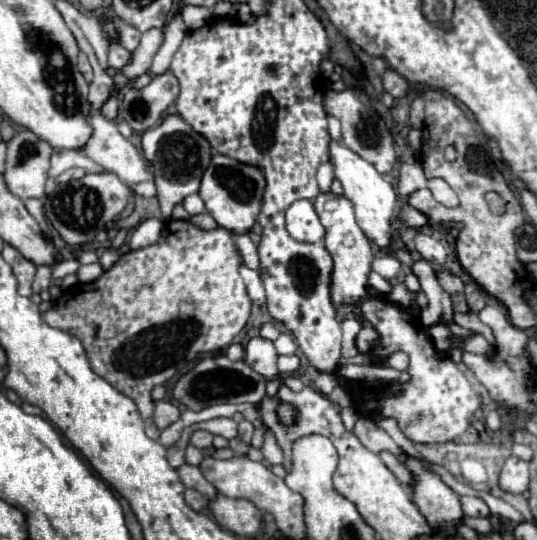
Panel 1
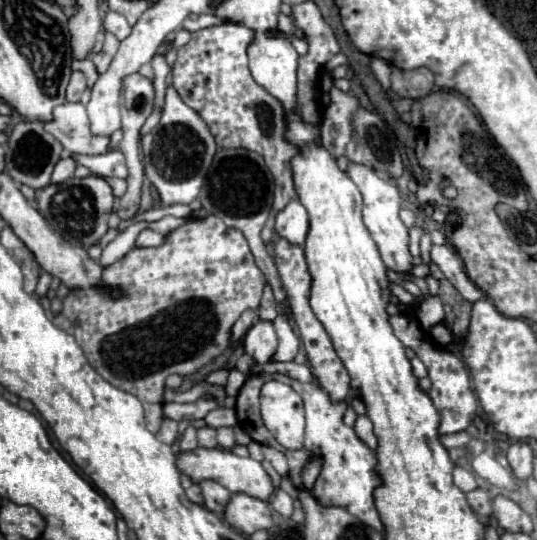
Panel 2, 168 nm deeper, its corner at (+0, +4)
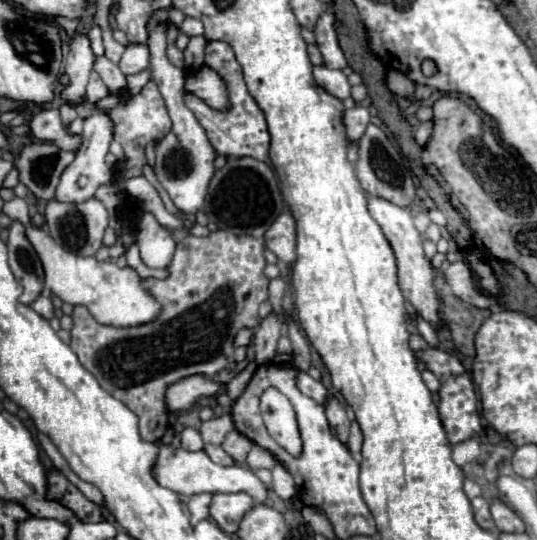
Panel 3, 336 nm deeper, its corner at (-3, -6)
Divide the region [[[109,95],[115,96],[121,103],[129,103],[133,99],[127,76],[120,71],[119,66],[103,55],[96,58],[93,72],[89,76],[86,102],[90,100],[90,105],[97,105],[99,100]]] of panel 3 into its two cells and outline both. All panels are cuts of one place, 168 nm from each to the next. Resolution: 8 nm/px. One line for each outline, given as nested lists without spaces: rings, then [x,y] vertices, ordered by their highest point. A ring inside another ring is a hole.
[[[105,55],[96,58],[93,71],[100,74],[104,84],[108,87],[109,95],[115,96],[121,103],[129,103],[130,99],[133,99],[127,76],[120,71],[119,66],[108,60]]]
[[[93,71],[89,76],[89,82],[86,88],[86,102],[90,100],[90,105],[97,105],[99,100],[109,96],[108,87],[104,84],[100,74]]]

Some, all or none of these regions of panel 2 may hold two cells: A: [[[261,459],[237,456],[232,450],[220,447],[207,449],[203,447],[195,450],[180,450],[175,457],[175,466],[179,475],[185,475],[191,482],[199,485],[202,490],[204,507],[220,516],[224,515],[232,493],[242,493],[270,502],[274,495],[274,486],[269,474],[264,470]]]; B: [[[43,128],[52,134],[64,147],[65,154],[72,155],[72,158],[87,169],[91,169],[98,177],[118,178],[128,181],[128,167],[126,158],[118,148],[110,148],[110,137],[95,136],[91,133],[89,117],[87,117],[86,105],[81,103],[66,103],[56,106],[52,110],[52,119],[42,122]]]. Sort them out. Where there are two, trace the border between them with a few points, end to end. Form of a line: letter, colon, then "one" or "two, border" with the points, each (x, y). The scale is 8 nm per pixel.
A: two, border (198, 484), (204, 479), (212, 479), (221, 483), (231, 493)
B: two, border (108, 151), (104, 153), (72, 155)

